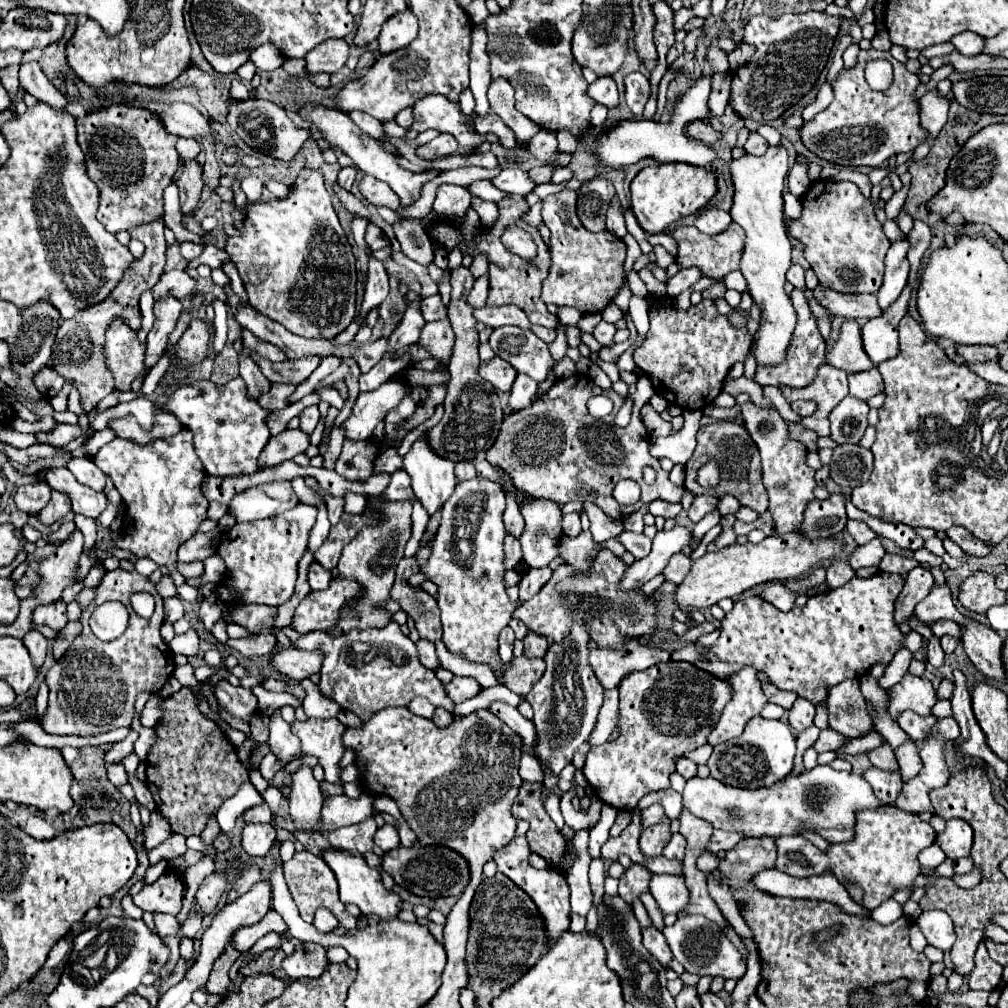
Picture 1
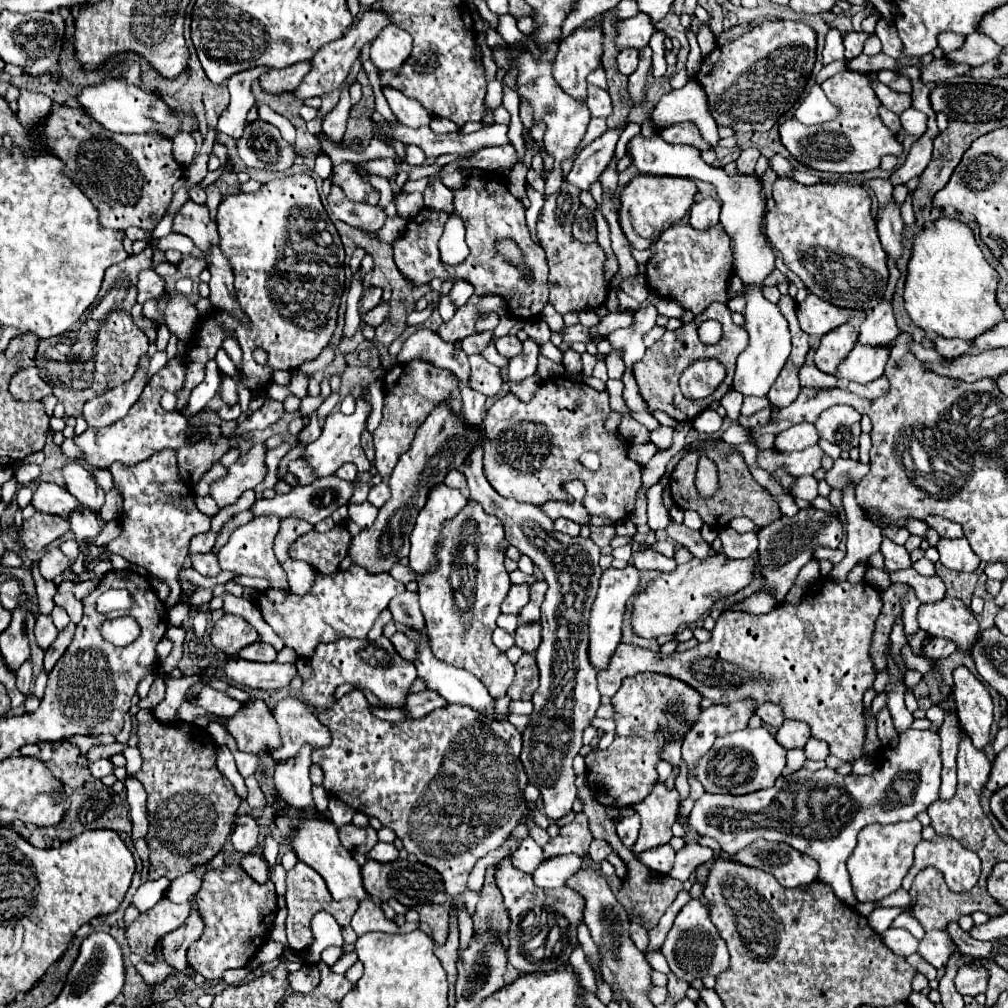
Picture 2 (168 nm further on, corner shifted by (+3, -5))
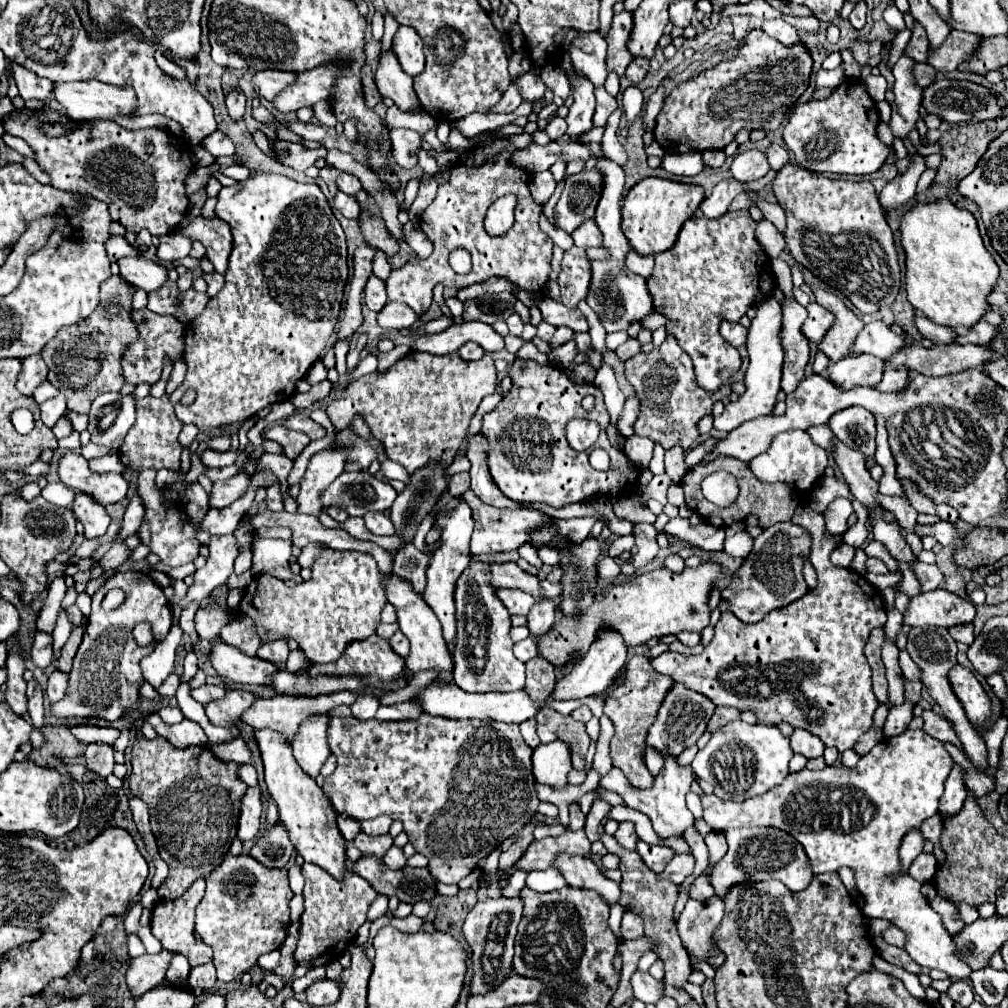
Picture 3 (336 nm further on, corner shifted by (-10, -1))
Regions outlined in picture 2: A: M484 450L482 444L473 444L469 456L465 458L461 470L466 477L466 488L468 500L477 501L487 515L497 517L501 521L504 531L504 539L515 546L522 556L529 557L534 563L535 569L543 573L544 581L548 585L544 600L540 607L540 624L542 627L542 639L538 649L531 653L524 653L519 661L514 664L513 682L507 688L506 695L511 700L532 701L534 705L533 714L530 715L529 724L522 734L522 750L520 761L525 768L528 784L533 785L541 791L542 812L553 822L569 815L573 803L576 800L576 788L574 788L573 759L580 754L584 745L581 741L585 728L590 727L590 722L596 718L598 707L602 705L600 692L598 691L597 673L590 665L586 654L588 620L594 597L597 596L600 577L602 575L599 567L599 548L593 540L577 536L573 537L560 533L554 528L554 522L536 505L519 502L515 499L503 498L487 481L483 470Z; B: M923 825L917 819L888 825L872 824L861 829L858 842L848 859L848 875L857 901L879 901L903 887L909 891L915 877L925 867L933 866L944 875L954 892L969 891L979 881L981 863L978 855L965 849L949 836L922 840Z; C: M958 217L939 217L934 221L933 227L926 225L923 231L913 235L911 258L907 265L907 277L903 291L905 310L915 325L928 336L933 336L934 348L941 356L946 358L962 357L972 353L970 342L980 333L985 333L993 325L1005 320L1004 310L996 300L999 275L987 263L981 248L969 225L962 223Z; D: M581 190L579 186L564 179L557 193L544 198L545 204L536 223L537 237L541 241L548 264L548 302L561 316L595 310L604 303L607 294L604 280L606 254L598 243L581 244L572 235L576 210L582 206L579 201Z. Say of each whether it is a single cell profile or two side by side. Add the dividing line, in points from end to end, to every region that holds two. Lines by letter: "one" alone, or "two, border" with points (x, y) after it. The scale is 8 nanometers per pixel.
A: two, border (534, 654), (538, 683), (532, 697), (529, 699)
B: two, border (921, 839), (913, 849), (912, 863), (902, 878), (902, 886)
C: two, border (933, 336), (956, 337), (969, 342)
D: one

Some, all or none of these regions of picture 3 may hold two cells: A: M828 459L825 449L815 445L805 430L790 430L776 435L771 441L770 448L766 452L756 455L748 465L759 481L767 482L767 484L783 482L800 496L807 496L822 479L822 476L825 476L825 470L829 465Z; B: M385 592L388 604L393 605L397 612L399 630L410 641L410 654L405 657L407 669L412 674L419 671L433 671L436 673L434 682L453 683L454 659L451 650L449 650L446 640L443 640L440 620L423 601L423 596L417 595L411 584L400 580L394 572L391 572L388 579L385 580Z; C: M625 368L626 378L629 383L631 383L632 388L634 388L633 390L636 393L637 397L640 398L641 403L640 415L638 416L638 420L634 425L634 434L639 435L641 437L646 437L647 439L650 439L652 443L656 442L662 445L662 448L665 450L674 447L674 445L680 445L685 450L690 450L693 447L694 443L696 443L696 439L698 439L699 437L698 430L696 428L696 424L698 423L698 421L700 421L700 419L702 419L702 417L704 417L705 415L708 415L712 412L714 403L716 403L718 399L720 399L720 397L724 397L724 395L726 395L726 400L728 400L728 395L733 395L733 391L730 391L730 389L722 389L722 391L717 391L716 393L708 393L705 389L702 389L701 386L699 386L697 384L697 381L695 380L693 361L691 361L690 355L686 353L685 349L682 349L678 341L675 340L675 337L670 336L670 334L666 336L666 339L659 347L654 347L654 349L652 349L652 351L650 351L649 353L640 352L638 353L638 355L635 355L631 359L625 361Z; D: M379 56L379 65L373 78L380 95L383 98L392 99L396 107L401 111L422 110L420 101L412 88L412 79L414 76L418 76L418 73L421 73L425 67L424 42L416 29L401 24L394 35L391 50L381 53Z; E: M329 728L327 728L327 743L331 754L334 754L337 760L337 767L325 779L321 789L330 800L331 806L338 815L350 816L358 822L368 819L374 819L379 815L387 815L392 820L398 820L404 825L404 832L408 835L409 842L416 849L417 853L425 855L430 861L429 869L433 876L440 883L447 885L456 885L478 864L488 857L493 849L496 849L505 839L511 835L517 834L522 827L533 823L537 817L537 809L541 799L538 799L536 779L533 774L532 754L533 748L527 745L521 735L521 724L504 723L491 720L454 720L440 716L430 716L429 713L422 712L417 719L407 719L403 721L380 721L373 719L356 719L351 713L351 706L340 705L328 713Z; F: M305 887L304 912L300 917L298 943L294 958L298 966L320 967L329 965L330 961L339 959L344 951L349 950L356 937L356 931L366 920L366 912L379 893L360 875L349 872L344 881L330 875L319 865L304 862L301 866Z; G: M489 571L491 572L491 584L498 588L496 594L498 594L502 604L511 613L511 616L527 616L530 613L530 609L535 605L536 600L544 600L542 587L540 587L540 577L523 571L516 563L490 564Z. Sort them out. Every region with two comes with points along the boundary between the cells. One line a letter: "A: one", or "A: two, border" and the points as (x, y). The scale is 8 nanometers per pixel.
A: one
B: one
C: one
D: two, border (391, 50), (401, 67), (413, 77)
E: one
F: one
G: two, border (498, 588), (519, 588), (528, 592), (536, 599)

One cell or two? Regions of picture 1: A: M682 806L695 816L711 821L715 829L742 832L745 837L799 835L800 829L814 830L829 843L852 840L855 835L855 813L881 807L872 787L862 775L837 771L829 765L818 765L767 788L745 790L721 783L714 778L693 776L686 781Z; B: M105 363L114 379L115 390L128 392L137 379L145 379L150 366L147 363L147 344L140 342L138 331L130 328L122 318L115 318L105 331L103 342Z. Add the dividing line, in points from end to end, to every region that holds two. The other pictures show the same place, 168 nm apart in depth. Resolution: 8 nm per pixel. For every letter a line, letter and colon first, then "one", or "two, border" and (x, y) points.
A: one
B: one

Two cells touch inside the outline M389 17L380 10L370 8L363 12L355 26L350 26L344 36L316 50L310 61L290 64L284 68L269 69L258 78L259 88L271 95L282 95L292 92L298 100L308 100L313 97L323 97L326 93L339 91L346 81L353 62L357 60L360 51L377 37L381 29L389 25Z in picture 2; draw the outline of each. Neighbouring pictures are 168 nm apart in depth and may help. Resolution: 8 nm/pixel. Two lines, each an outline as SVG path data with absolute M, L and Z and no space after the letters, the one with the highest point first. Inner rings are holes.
M370 8L363 12L358 23L355 26L350 26L343 37L316 50L314 57L310 59L309 73L302 77L300 85L292 91L293 96L297 97L298 100L308 100L308 98L323 97L326 93L339 91L339 87L343 85L343 81L346 81L353 62L357 60L360 51L364 49L363 47L367 43L373 42L381 29L389 24L389 17L380 10Z
M310 61L290 64L284 68L269 69L258 78L259 88L271 95L292 92L301 83L302 77L309 73Z

